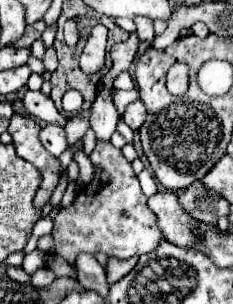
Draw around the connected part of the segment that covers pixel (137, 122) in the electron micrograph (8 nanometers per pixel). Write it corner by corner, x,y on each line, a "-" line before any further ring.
135,101
135,103
127,105
127,111
125,111
125,115
123,115
125,123
127,123
133,131
137,131
137,129
143,125
145,117
147,117
147,111
145,111
143,101

